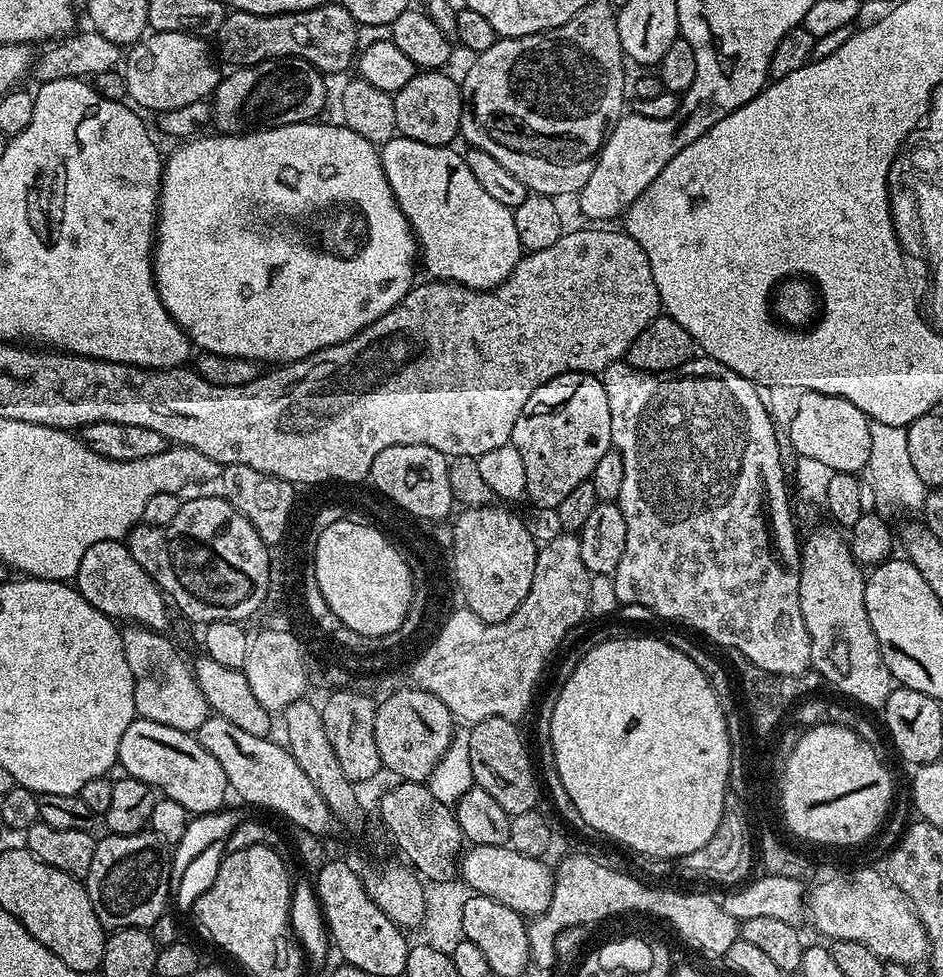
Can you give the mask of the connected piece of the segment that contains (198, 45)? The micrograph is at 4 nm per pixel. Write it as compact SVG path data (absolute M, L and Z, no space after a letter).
M174 31L152 32L138 40L129 49L130 54L128 56L127 53L122 68L127 97L130 100L132 98L138 104L136 106L139 109L152 110L154 114L168 112L170 109L177 109L179 106L186 106L198 100L209 99L220 84L222 72L219 72L216 66L218 65L217 59L211 45L208 46L208 44L209 41L201 36Z

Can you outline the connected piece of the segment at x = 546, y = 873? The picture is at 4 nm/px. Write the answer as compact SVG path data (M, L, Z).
M471 845L458 861L458 876L477 896L489 896L525 918L540 915L550 904L554 872L541 858L526 858L507 846Z

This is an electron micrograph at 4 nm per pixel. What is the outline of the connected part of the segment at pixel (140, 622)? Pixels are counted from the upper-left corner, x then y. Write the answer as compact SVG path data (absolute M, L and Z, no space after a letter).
M118 540L94 542L82 562L74 581L76 591L102 614L117 622L131 622L141 628L151 628L153 632L163 633L168 624L170 604L160 587L153 582L152 576L134 562L127 543Z

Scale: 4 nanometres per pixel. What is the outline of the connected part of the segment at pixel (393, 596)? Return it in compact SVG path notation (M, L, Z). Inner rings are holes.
M339 524L328 528L324 532L324 540L318 542L318 556L316 557L316 578L318 590L322 590L322 598L326 598L326 606L341 619L350 630L358 634L384 638L388 628L396 628L404 615L404 608L410 608L408 603L408 578L413 573L406 573L402 557L405 553L399 553L390 546L390 542L384 544L376 531L368 531L368 527L360 525L349 526Z

